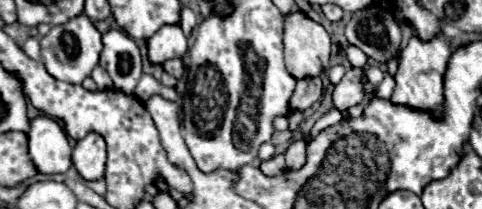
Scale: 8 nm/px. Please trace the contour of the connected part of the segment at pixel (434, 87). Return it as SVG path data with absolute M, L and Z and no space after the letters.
M416 35L402 51L402 59L396 73L396 89L392 93L394 105L406 105L412 109L428 111L436 119L444 115L444 73L450 59L450 45L444 41L444 35L436 35L432 41L422 41Z

